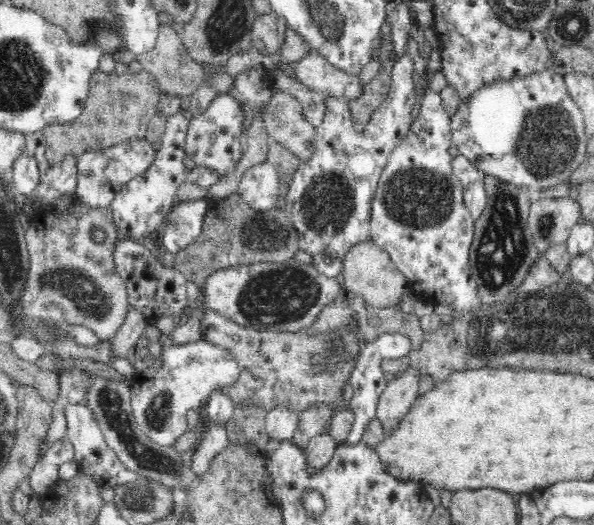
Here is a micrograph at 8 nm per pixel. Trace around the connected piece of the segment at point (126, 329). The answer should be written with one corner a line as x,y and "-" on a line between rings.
129,305
129,312
126,316
124,324
120,327
120,330
116,332
114,338
110,338
111,352
116,358
126,358
128,349
134,346
137,340
144,334
146,326
150,326
146,313
140,309
140,307

